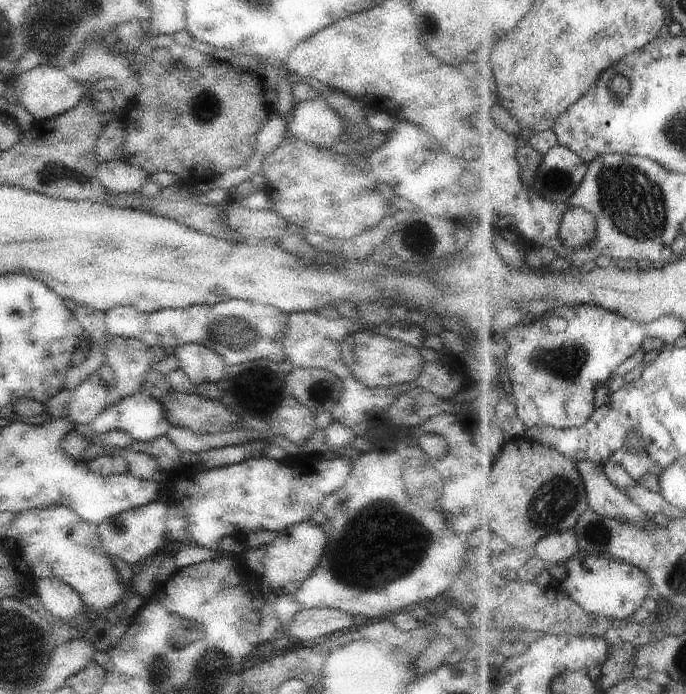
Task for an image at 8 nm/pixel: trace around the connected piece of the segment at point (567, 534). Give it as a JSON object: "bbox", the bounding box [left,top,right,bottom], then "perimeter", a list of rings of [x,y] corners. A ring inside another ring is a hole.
{"bbox":[534,530,580,566],"perimeter":[[[574,530],[560,531],[542,538],[535,548],[534,556],[544,559],[550,566],[564,565],[580,550]]]}

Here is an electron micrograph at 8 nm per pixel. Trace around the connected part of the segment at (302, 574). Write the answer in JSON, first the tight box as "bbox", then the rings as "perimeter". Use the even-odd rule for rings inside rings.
{"bbox":[262,519,326,596],"perimeter":[[[312,519],[299,522],[289,526],[288,529],[277,532],[276,538],[266,547],[265,558],[263,560],[264,573],[262,579],[266,580],[278,596],[287,594],[294,595],[295,592],[314,574],[320,564],[320,558],[324,556],[326,550],[326,534],[322,531],[322,526],[316,524]]]}

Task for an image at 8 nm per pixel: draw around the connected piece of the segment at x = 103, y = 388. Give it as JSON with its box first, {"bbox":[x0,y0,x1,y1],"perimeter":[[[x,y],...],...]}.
{"bbox":[67,371,109,425],"perimeter":[[[98,371],[84,377],[72,391],[67,415],[77,425],[89,425],[107,406],[109,389]]]}

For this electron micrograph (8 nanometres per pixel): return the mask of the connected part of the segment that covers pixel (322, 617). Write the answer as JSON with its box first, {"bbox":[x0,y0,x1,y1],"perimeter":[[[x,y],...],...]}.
{"bbox":[285,607,354,644],"perimeter":[[[316,607],[313,609],[300,609],[292,619],[285,632],[296,644],[298,642],[312,642],[322,638],[324,634],[334,634],[338,630],[350,628],[354,617],[340,609]]]}

